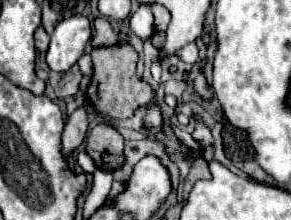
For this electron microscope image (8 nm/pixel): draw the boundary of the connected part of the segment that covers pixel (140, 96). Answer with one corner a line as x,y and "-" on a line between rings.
115,44
115,46
107,46
107,48
93,48
91,52
91,60
93,60
93,78
91,78
91,86
87,90
87,96
91,100
91,104
105,116
111,116
111,118
131,118
135,114
137,108
145,108
145,128
147,128
147,112
159,112
161,116
161,110
159,106
155,104
155,94
151,90
151,86
147,82
143,82
141,78
137,78
137,52
133,50
131,44

